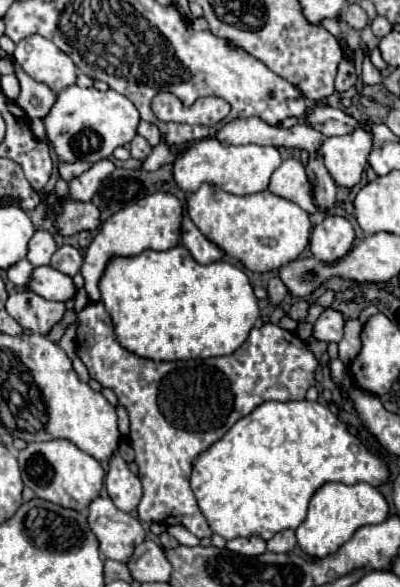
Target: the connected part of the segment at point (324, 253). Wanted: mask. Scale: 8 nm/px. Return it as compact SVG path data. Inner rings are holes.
M327 216L313 228L309 248L313 256L325 264L341 260L353 246L355 232L347 218Z

